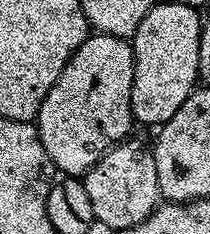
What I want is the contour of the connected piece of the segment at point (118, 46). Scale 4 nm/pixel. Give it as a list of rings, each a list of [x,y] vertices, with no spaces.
[[[92,33],[73,52],[69,64],[61,68],[61,76],[57,76],[57,84],[49,88],[49,96],[39,109],[37,125],[41,144],[45,144],[45,152],[49,156],[52,167],[63,176],[82,176],[101,160],[107,150],[111,150],[128,137],[133,127],[131,112],[131,93],[133,92],[133,72],[135,71],[135,57],[131,51],[130,41],[126,38],[109,36],[108,34]]]

